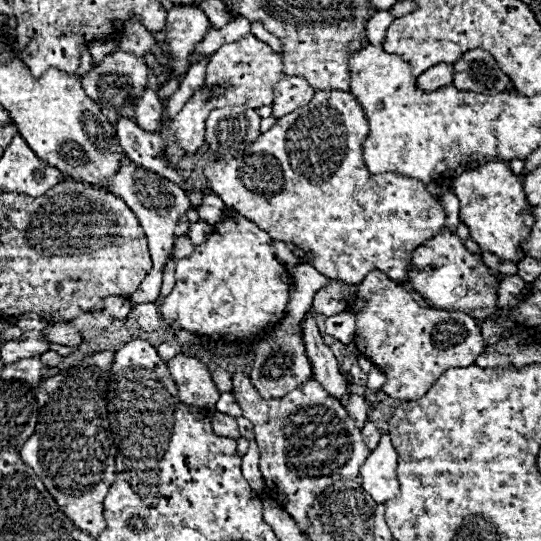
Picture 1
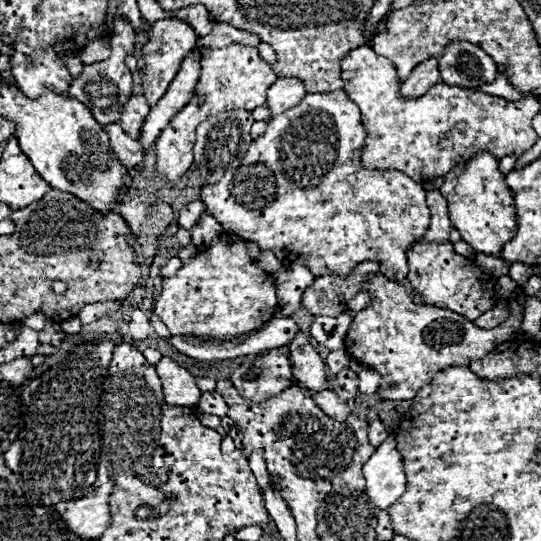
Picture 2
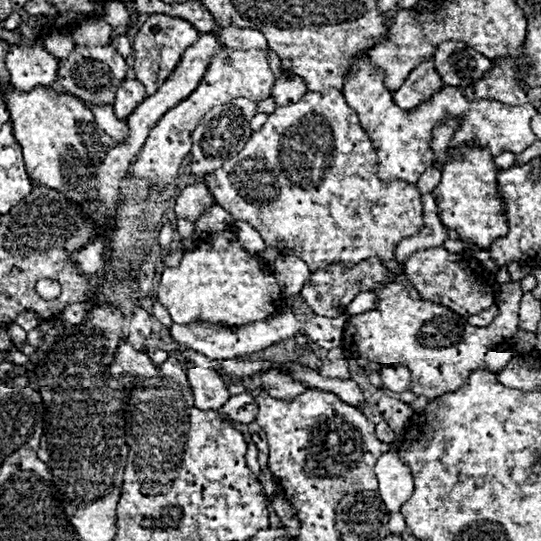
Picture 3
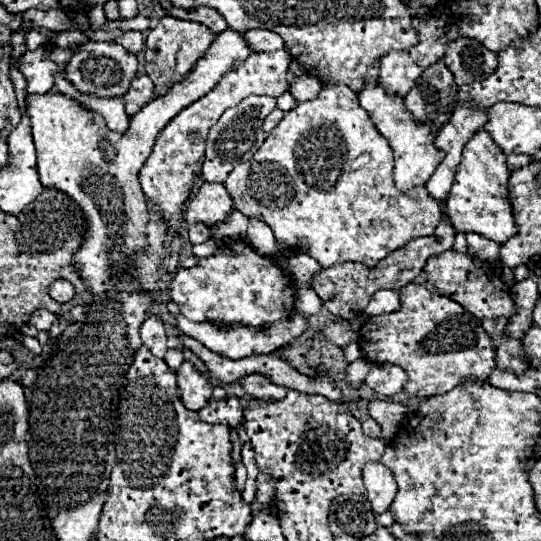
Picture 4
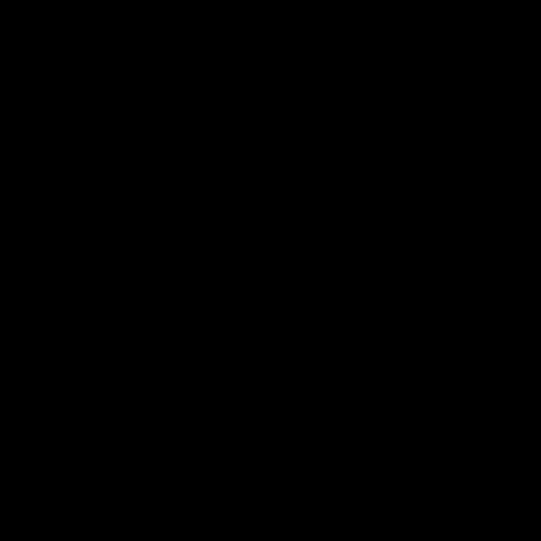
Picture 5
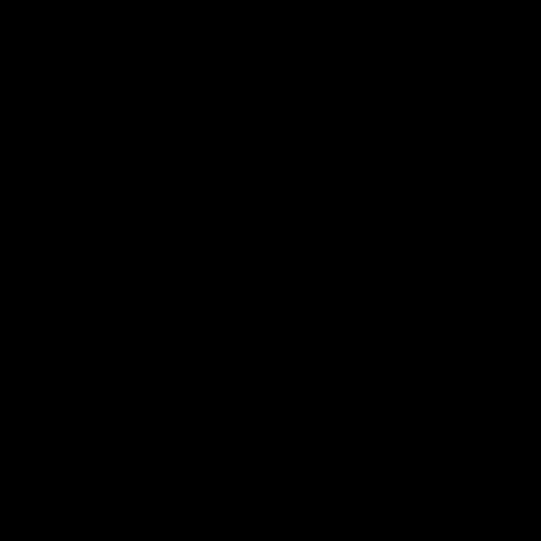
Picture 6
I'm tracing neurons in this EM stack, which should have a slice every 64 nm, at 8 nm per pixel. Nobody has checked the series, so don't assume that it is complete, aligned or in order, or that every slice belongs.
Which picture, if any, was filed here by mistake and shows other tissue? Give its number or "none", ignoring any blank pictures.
none

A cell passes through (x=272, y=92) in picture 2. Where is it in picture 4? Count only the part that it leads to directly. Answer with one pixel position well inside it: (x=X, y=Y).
(x=306, y=88)

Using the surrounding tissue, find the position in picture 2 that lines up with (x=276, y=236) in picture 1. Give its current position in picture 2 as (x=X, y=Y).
(x=263, y=245)

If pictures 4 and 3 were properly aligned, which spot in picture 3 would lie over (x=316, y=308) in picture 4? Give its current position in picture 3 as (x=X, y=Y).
(x=303, y=308)

